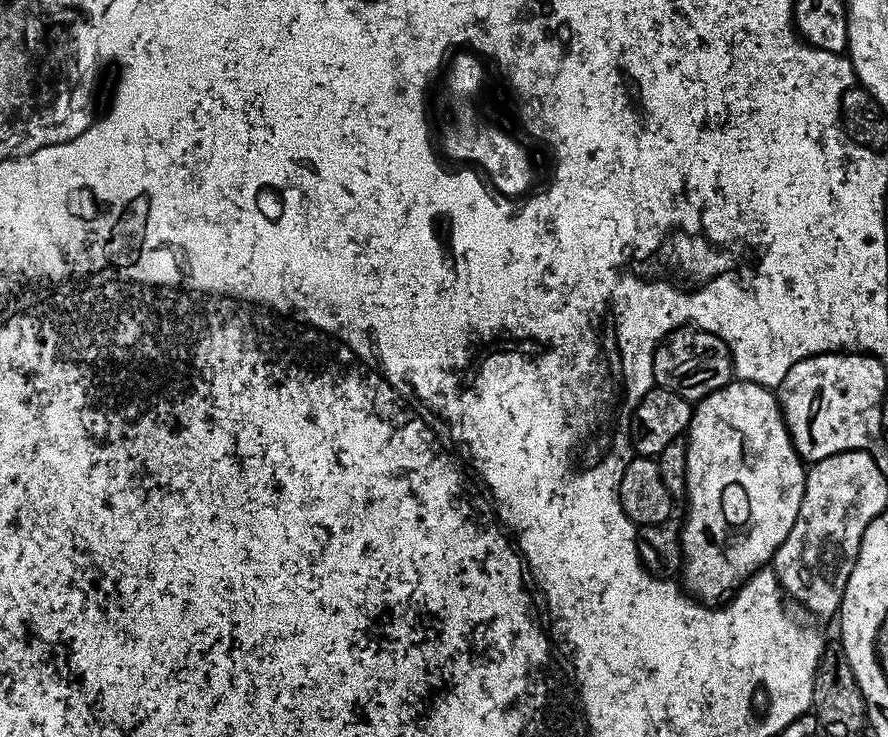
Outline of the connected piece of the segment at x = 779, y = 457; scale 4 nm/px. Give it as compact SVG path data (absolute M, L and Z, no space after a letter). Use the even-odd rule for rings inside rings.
M733 378L726 386L695 401L686 439L688 517L683 517L680 529L684 547L682 584L701 601L720 602L753 574L771 565L778 546L786 542L786 534L790 534L802 506L806 464L792 444L777 393L749 380Z

